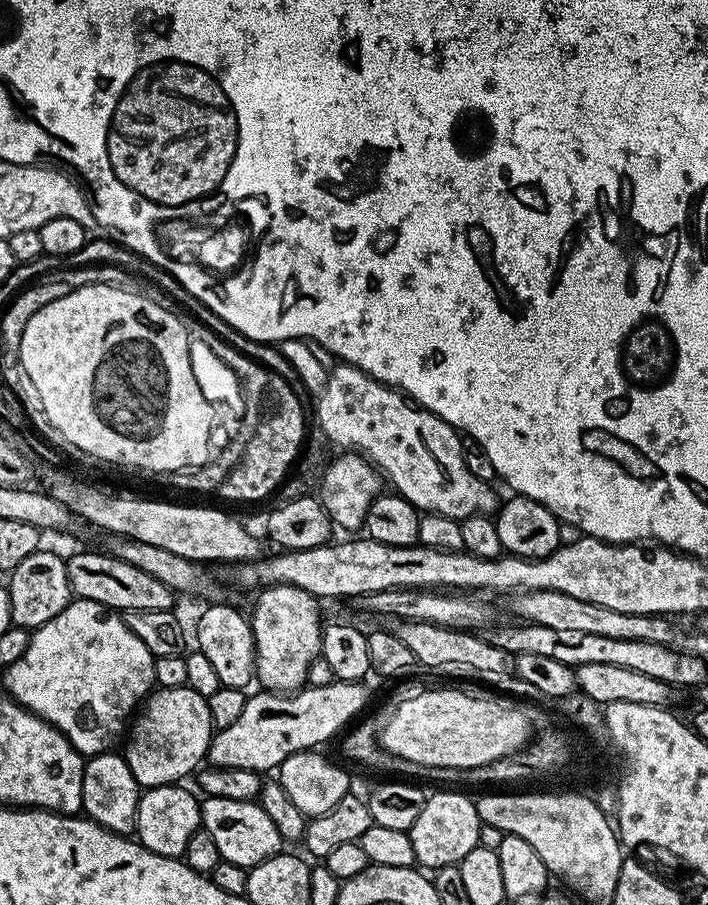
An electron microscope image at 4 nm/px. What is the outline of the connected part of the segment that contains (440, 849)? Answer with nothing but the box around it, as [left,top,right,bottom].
[407,792,480,870]

